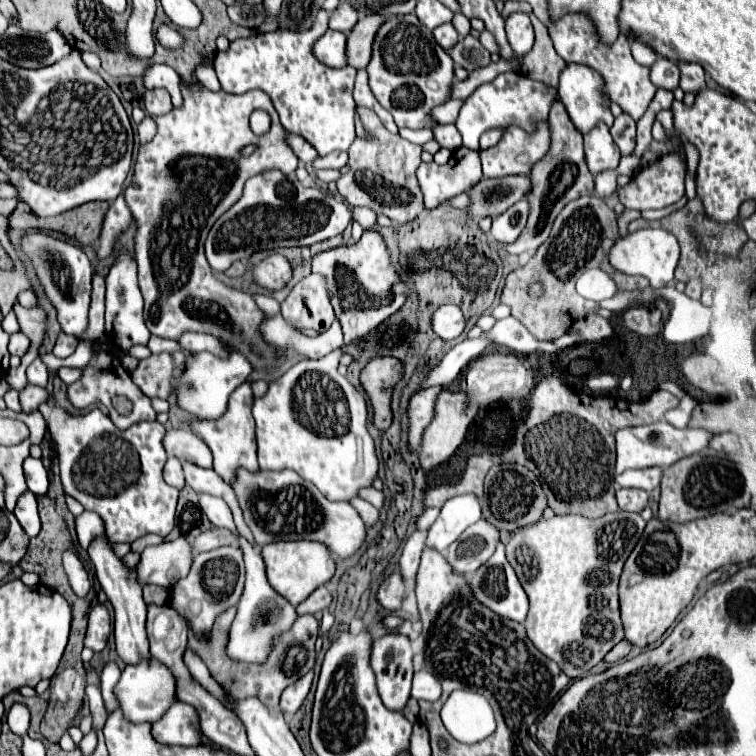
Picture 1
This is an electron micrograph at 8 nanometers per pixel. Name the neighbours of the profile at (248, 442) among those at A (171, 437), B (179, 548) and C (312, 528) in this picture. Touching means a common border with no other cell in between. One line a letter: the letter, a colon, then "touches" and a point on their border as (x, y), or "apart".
A: touches (205, 444)
B: apart
C: touches (244, 469)

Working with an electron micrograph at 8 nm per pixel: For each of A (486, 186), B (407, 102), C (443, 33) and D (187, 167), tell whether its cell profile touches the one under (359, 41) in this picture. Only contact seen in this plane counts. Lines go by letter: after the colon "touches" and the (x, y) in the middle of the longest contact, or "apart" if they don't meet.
A: apart
B: touches (373, 41)
C: apart
D: apart

